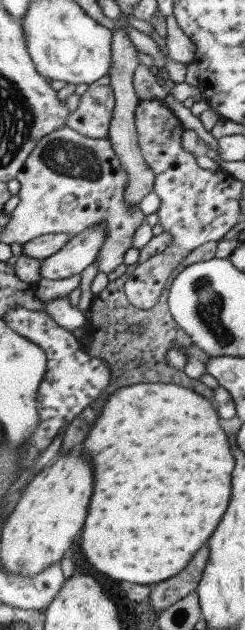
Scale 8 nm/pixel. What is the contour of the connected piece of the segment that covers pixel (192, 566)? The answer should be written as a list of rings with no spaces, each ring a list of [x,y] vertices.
[[[203,546],[203,548],[199,548],[199,552],[195,552],[195,556],[189,560],[189,564],[187,564],[187,568],[183,568],[183,572],[175,574],[169,580],[163,580],[159,584],[151,584],[151,592],[148,596],[151,608],[160,614],[160,611],[195,591],[205,562],[207,562],[207,548]]]

